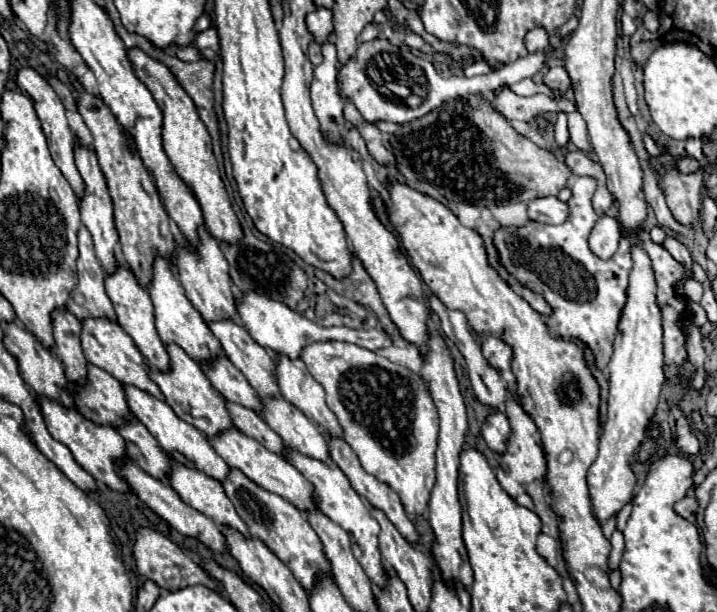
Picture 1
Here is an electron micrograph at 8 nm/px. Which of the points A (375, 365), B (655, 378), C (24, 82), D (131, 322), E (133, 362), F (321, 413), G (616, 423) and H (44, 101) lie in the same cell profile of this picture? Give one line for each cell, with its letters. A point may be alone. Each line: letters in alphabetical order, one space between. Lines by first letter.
A
B G
C H
D
E
F

